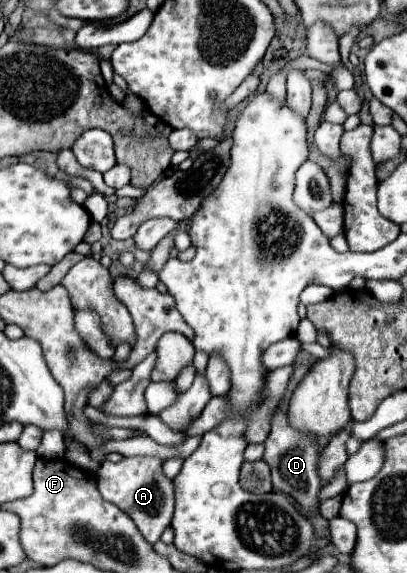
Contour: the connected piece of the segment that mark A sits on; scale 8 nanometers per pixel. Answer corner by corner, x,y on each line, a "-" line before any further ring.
137,455
137,457
123,457
119,463
103,461
97,471
97,487
99,487
105,501
115,503
121,511
125,511
135,521
137,529
143,533
143,537
149,543
159,541
161,533
169,527
171,515
173,515
173,481
167,479
167,475
163,475
163,461
159,457

